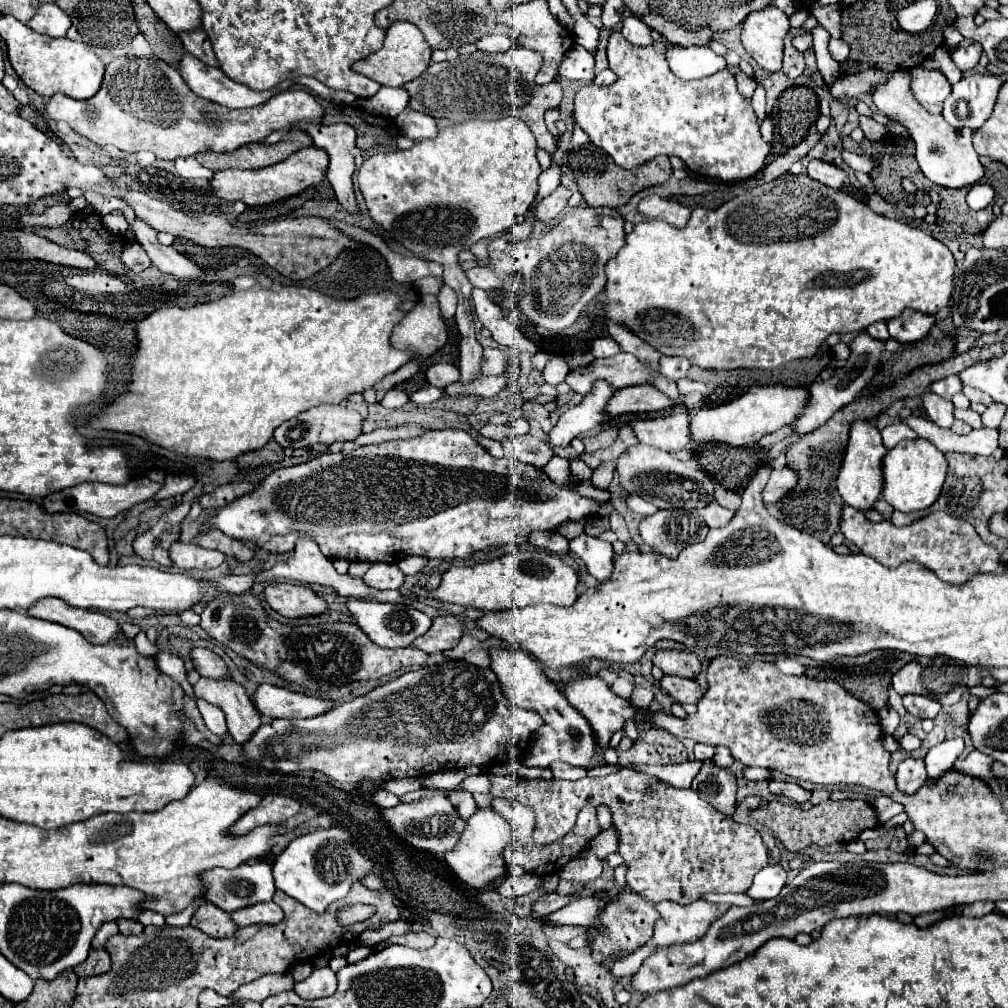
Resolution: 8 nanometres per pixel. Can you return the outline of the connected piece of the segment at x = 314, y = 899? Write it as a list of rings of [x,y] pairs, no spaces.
[[[340,827],[320,829],[314,833],[298,835],[290,845],[274,859],[274,881],[280,891],[294,897],[308,909],[324,913],[330,903],[346,897],[354,881],[372,873],[374,863],[360,853],[360,847],[352,841],[350,833]]]

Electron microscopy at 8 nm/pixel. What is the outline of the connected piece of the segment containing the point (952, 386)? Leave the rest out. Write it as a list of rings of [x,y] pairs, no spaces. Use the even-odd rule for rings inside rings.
[[[950,375],[946,379],[934,381],[934,385],[930,385],[930,391],[944,397],[944,399],[952,399],[952,395],[962,391],[962,381],[960,381],[958,375]]]

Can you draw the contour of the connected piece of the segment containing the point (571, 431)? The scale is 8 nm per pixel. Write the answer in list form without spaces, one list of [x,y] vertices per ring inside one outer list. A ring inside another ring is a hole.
[[[598,381],[598,385],[594,385],[594,389],[578,407],[570,407],[560,415],[558,423],[548,433],[550,447],[568,447],[574,437],[604,423],[608,419],[604,415],[604,405],[614,395],[614,391],[616,389],[612,389],[606,381]]]

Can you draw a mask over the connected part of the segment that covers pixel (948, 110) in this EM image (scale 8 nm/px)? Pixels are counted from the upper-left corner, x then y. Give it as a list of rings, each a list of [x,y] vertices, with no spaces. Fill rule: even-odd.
[[[966,73],[954,87],[950,97],[944,101],[944,119],[952,127],[970,127],[978,129],[992,113],[998,89],[1002,85],[1002,79],[990,73]],[[964,99],[968,105],[968,117],[960,119],[956,115],[956,105],[958,101]]]

